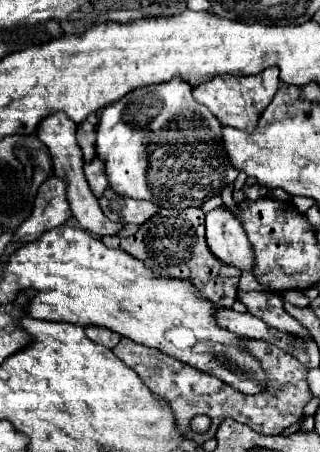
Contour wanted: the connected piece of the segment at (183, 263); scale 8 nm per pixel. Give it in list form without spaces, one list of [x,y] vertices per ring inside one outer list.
[[[160,209],[138,231],[130,237],[102,237],[104,245],[122,249],[128,255],[140,259],[144,265],[156,265],[156,273],[170,279],[186,279],[198,289],[208,301],[218,307],[232,307],[238,297],[238,279],[240,269],[226,265],[216,259],[204,237],[204,213],[202,209]]]

